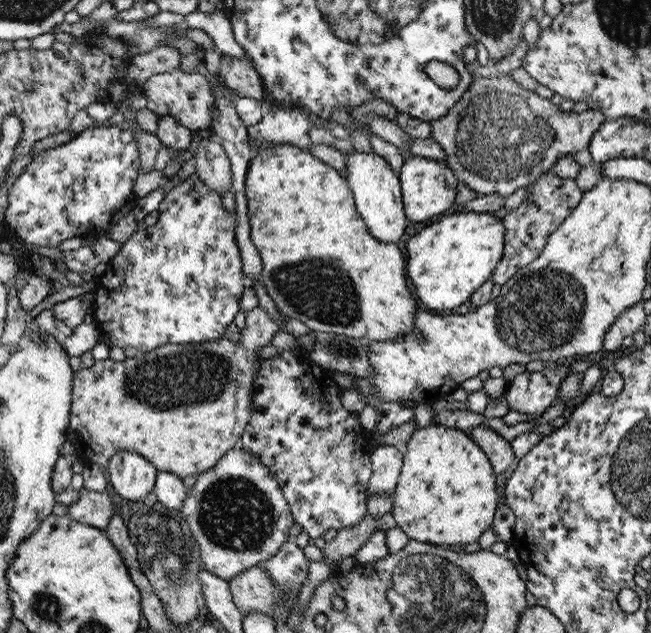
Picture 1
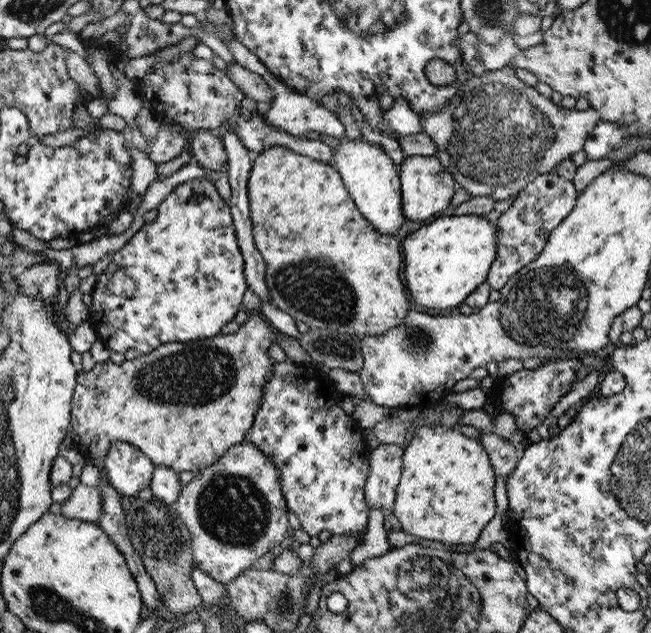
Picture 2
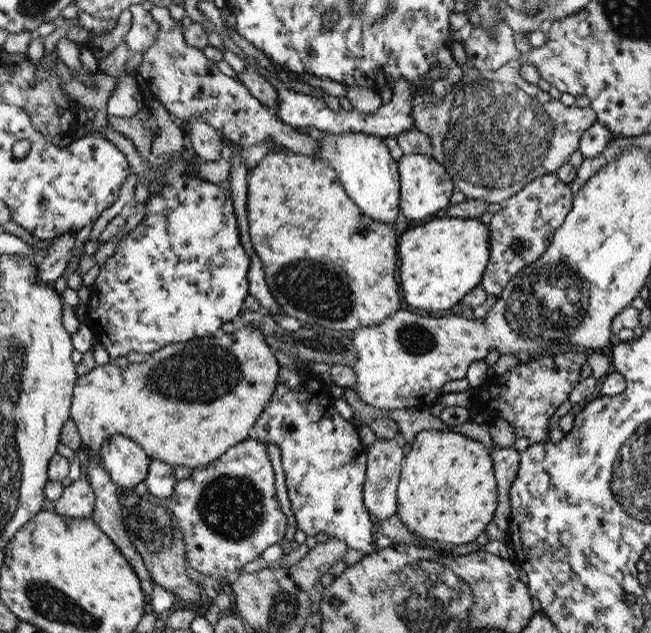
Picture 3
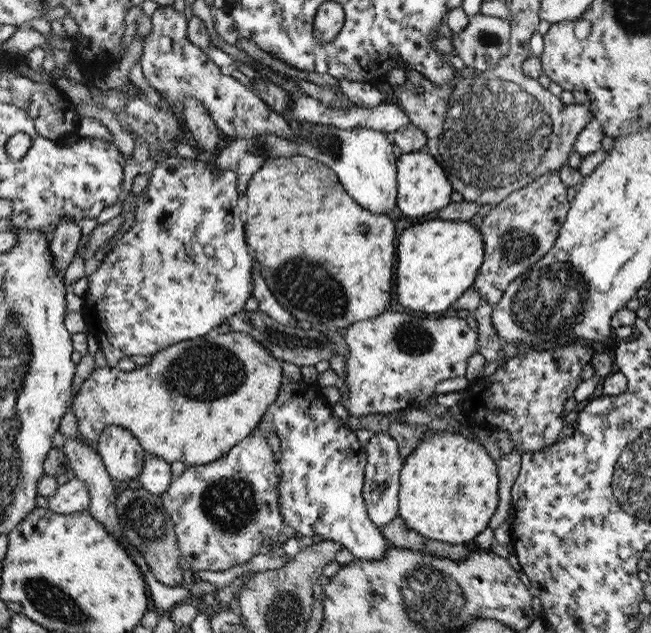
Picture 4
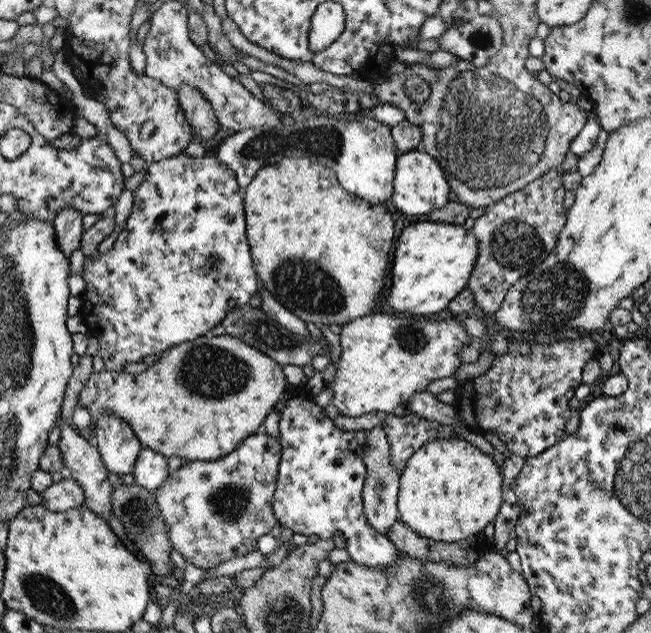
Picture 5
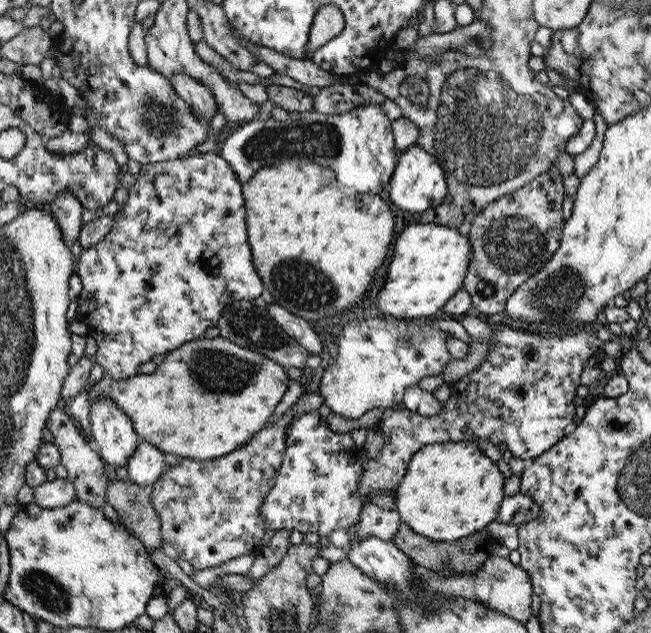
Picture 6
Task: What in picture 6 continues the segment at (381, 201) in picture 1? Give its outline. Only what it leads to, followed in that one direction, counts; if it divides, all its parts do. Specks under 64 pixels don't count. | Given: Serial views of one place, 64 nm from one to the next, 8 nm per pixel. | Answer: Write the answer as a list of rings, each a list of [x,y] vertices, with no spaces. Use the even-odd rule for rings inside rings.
[[[378,103],[358,106],[355,110],[342,112],[342,114],[323,116],[320,112],[312,110],[301,113],[298,118],[288,117],[283,122],[274,121],[272,118],[266,122],[255,120],[255,122],[249,122],[249,124],[235,128],[232,135],[222,142],[217,151],[238,173],[241,184],[246,183],[256,170],[260,170],[260,166],[268,166],[268,162],[276,164],[286,159],[298,157],[306,158],[320,166],[332,169],[337,181],[342,182],[344,190],[350,188],[351,193],[370,194],[371,196],[379,196],[384,190],[384,186],[390,183],[399,155],[395,148],[392,121],[385,114],[383,106]]]

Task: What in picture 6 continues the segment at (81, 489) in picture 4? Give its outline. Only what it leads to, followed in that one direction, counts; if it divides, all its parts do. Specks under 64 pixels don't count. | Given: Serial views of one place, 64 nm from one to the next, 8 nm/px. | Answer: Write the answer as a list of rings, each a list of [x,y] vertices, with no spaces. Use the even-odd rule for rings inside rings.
[[[58,477],[52,481],[46,479],[46,482],[34,487],[33,490],[32,503],[49,509],[70,505],[79,496],[76,494],[76,488],[72,482]]]

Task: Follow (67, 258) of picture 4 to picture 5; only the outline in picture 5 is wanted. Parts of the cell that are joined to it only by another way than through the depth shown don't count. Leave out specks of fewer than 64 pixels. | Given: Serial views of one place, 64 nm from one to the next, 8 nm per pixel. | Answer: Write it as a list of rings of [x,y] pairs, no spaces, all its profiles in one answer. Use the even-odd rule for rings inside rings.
[[[64,207],[56,213],[53,225],[58,234],[60,250],[70,258],[74,250],[80,248],[82,233],[84,233],[83,214],[74,207]]]

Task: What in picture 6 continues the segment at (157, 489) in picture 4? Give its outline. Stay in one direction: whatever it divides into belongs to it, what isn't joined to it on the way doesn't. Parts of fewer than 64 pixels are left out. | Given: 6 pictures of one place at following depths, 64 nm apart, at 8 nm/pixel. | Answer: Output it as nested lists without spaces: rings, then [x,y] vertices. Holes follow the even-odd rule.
[[[139,439],[139,448],[136,449],[135,456],[132,456],[126,464],[126,468],[128,478],[133,483],[148,489],[157,484],[167,470],[165,454],[151,442]]]

